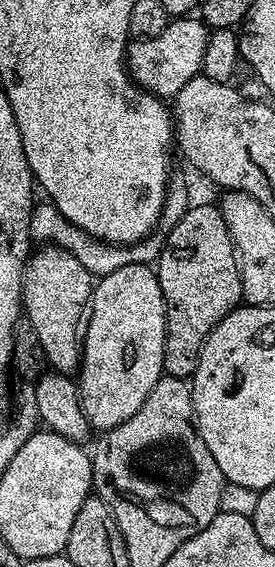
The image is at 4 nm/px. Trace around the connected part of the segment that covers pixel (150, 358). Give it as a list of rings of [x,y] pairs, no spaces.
[[[143,262],[126,264],[114,272],[103,275],[95,283],[92,292],[92,304],[88,319],[88,330],[84,334],[82,361],[78,371],[78,393],[80,407],[89,427],[93,431],[107,432],[118,428],[118,424],[126,424],[138,408],[150,396],[154,384],[164,374],[164,345],[166,344],[166,308],[160,281],[155,269]]]

